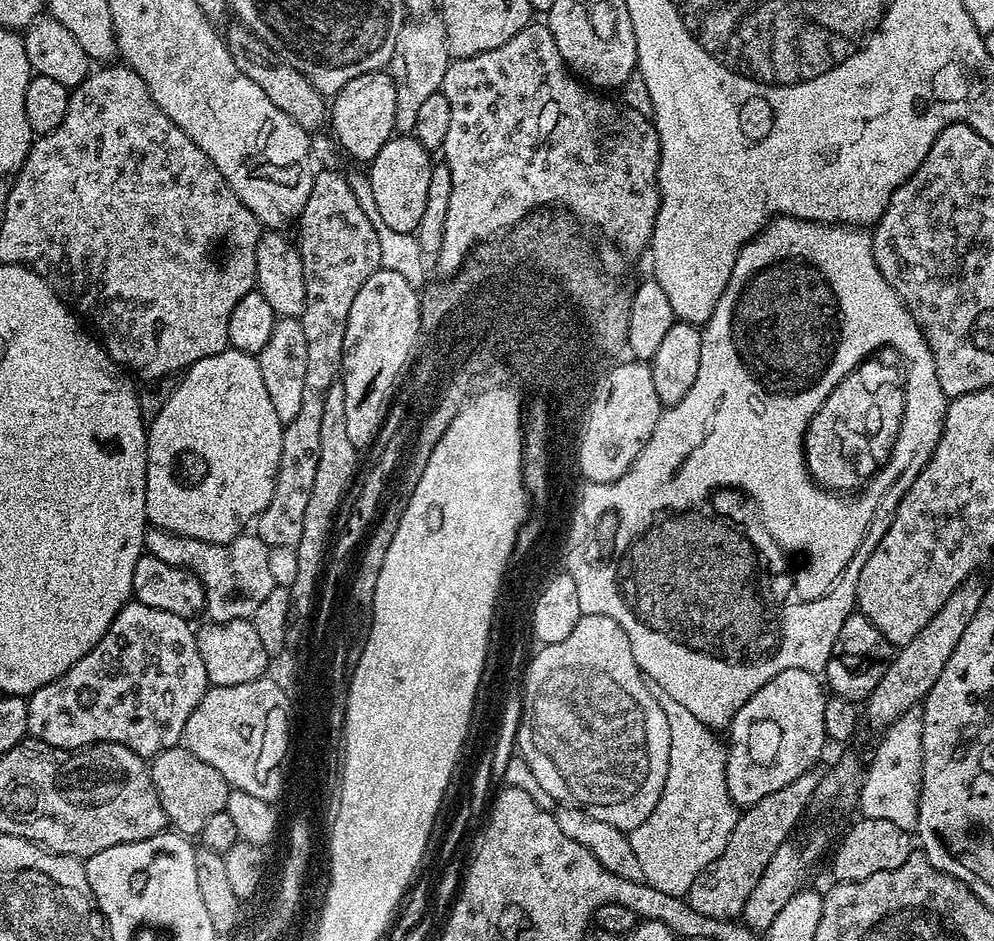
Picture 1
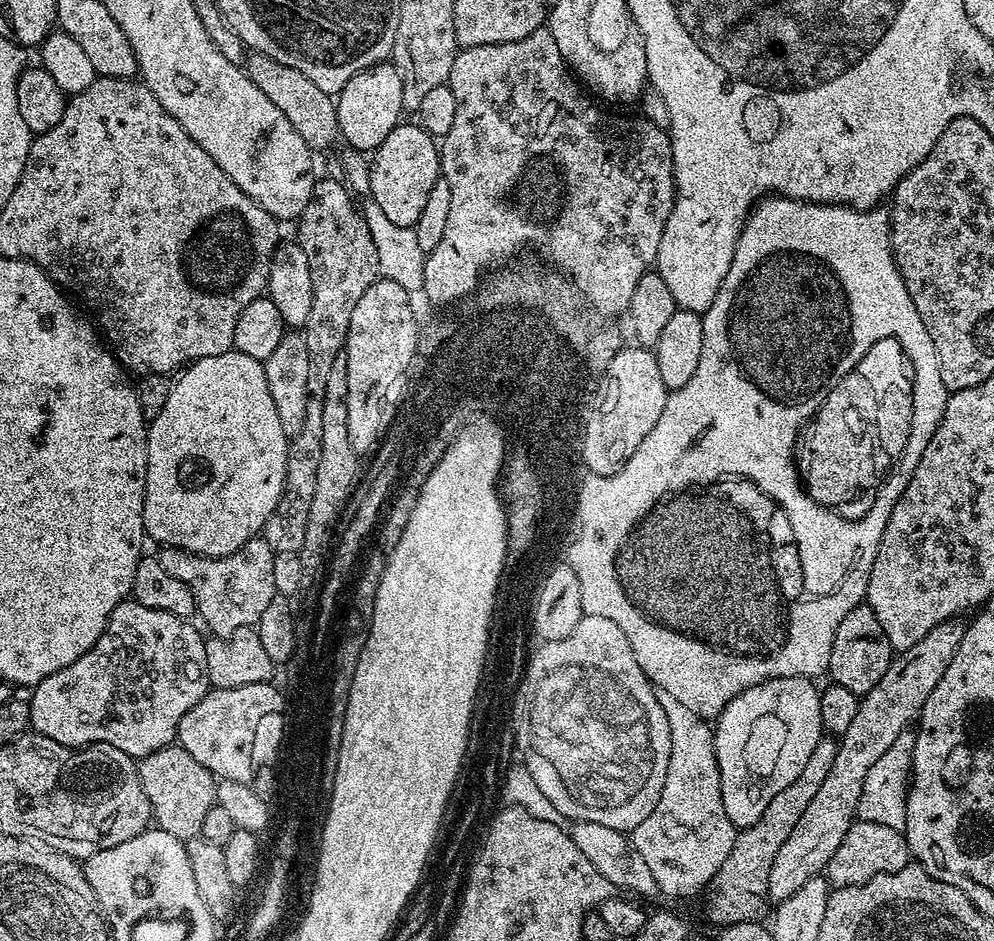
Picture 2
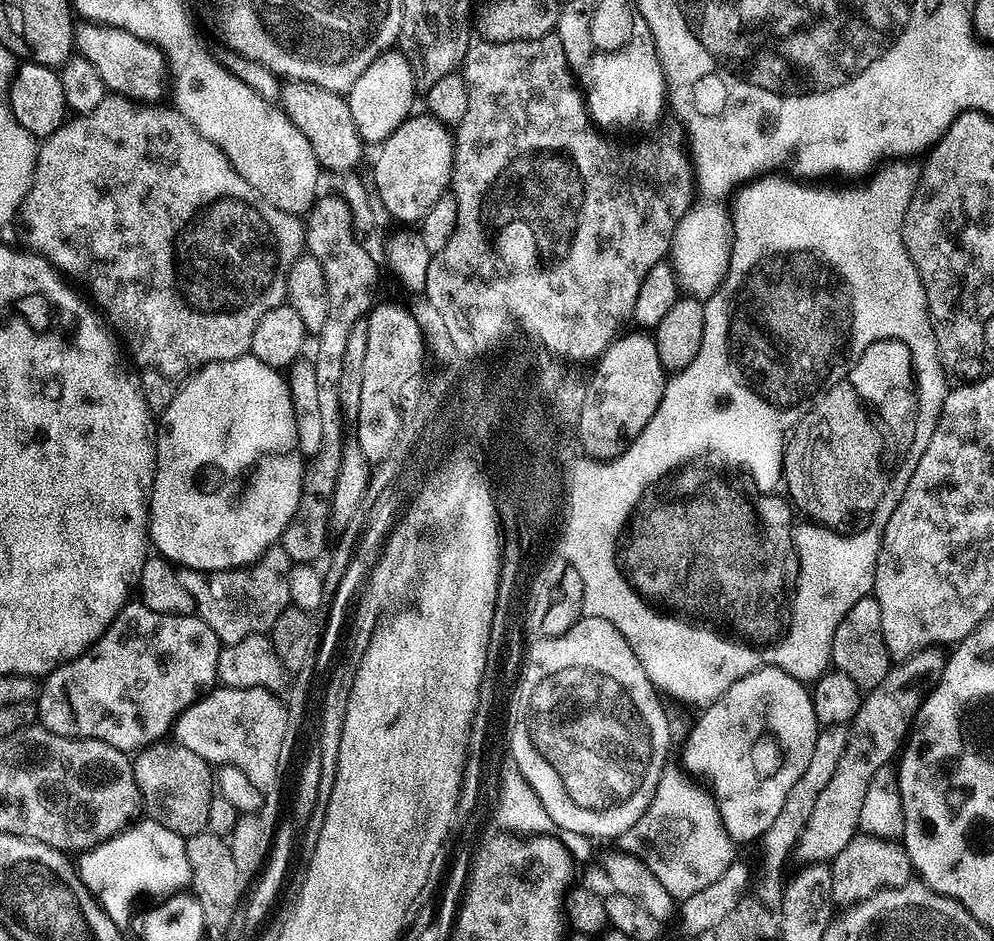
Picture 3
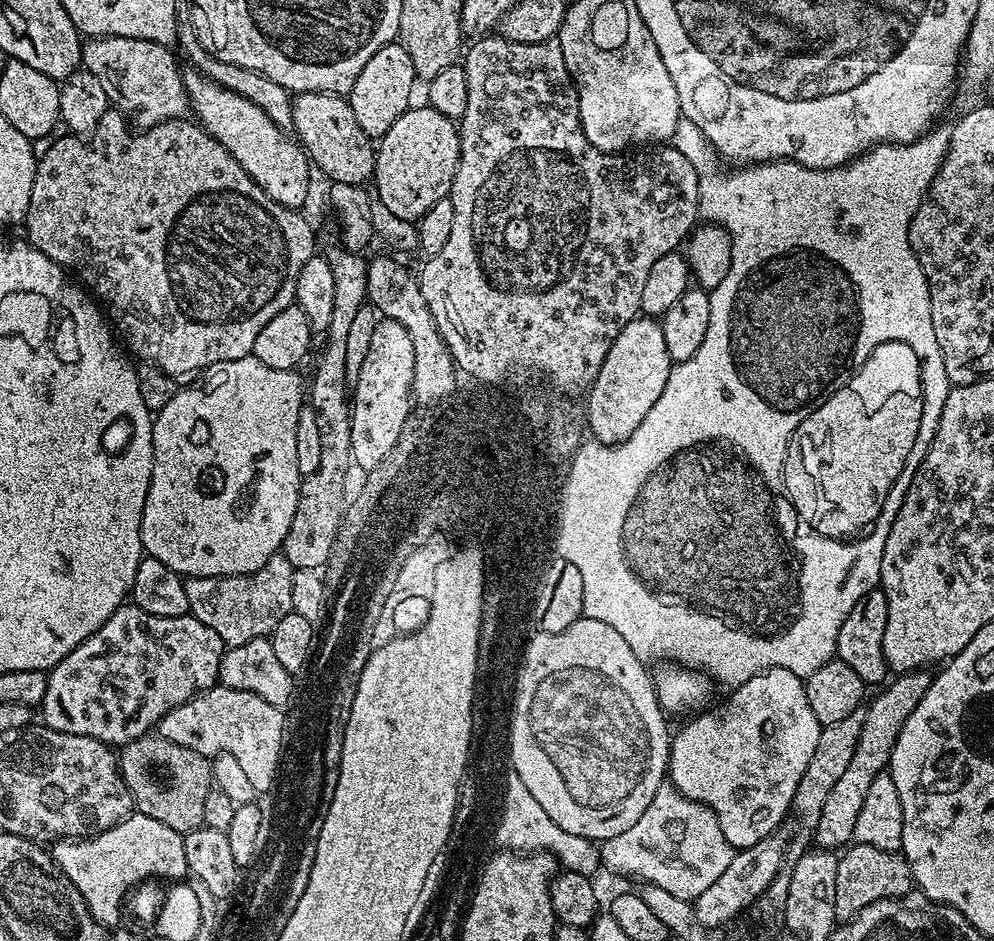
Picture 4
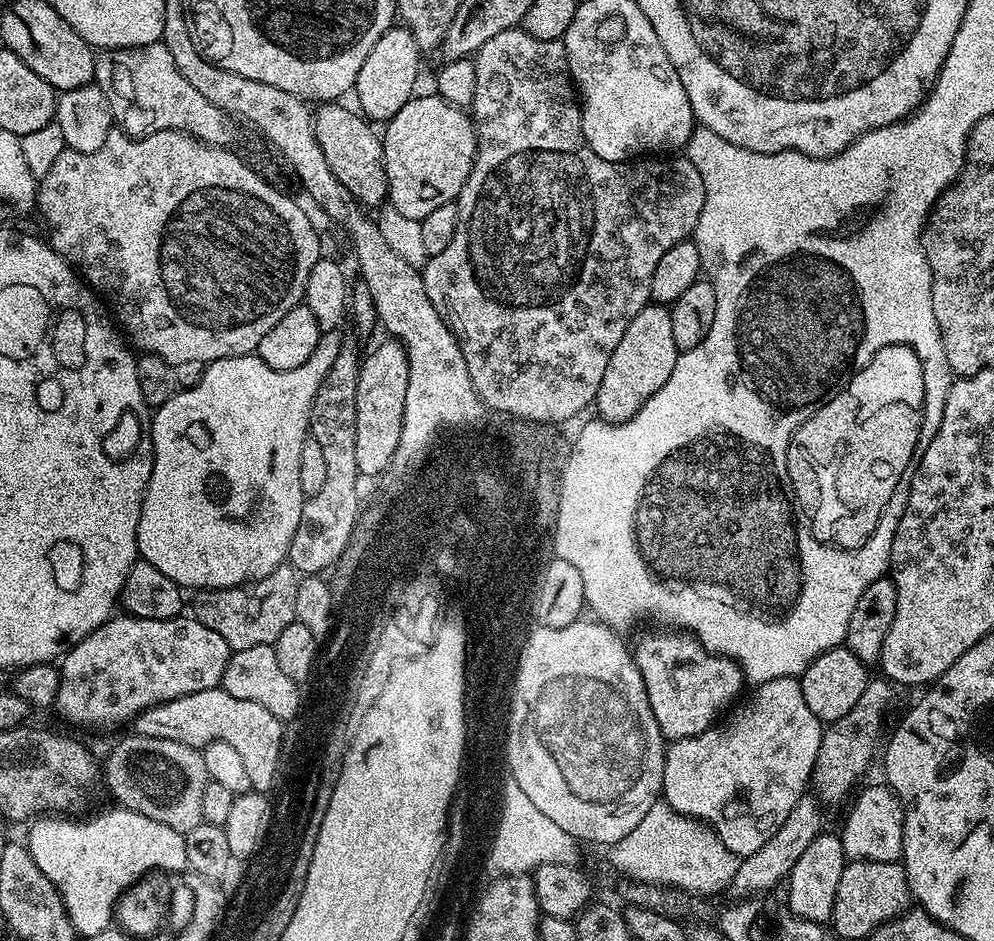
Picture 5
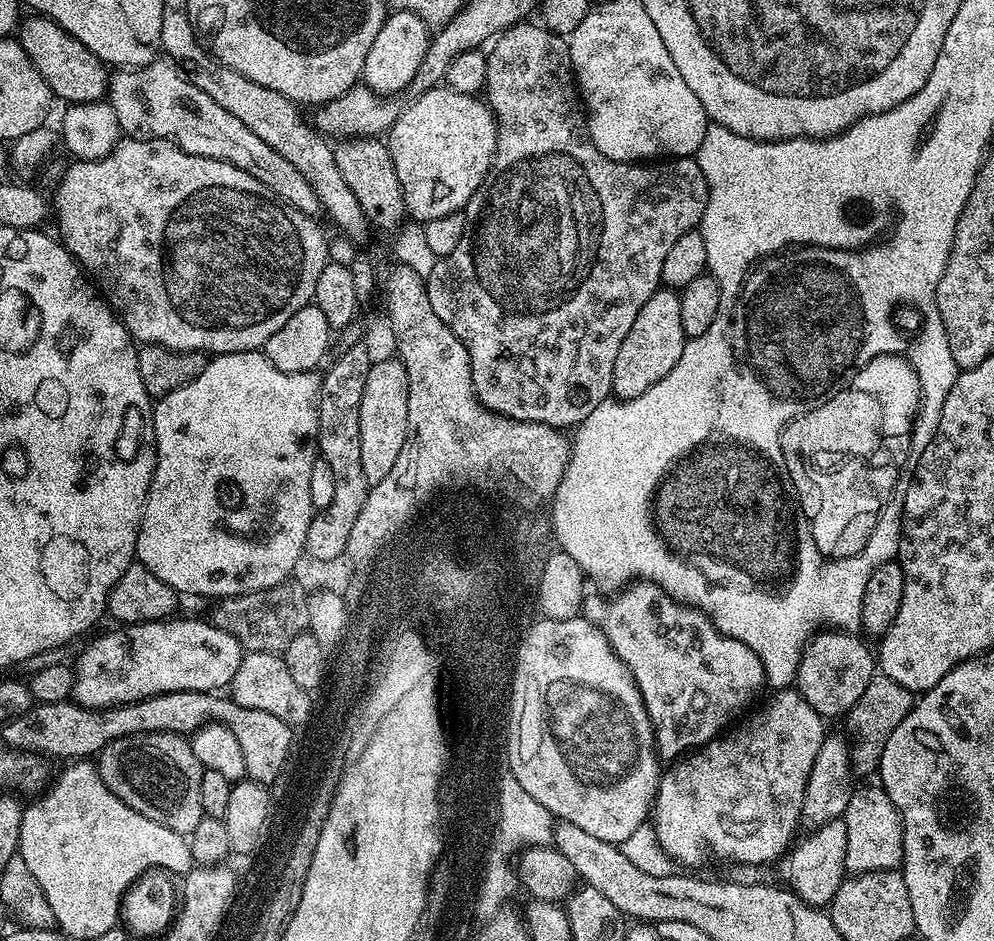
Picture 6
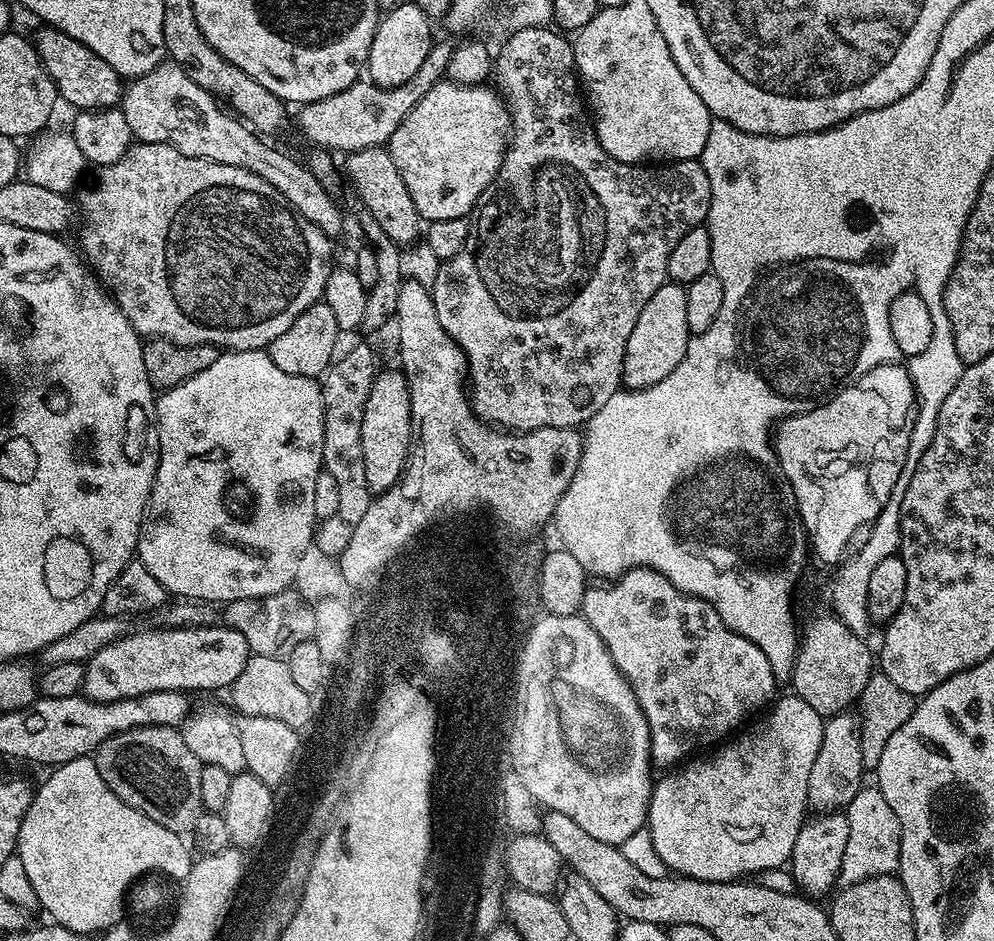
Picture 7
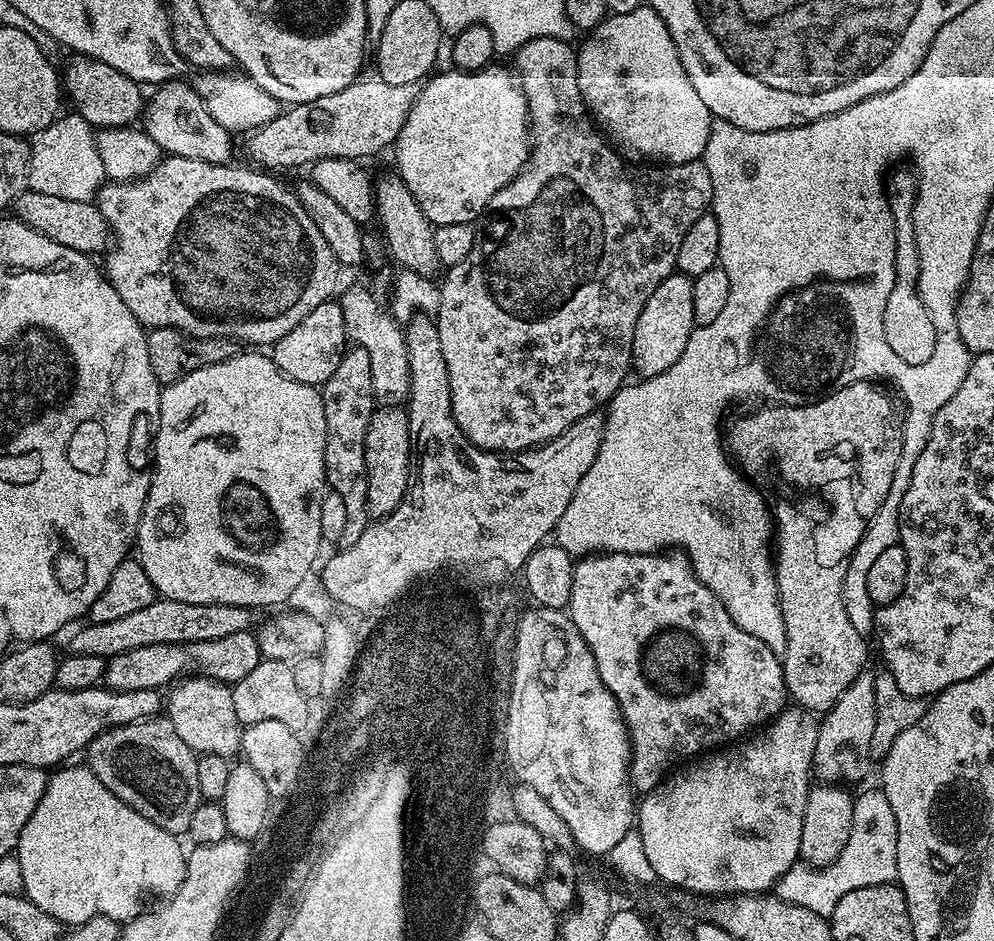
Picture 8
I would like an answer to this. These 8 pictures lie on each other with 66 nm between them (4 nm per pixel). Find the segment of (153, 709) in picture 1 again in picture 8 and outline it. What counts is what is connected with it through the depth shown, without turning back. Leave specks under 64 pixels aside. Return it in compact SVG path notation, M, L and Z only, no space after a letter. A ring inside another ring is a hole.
M252 630L213 641L138 646L136 649L118 653L107 661L103 683L115 692L163 689L189 674L199 674L231 686L246 678L246 674L250 674L250 670L254 670L261 659L260 644L256 641L256 632Z

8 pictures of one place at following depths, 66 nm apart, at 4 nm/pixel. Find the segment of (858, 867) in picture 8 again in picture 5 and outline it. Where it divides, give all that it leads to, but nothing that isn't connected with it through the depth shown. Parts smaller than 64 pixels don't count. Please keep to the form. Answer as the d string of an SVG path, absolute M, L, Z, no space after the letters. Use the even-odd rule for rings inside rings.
M887 783L872 784L860 793L844 820L844 855L848 860L896 862L904 855L904 808Z

